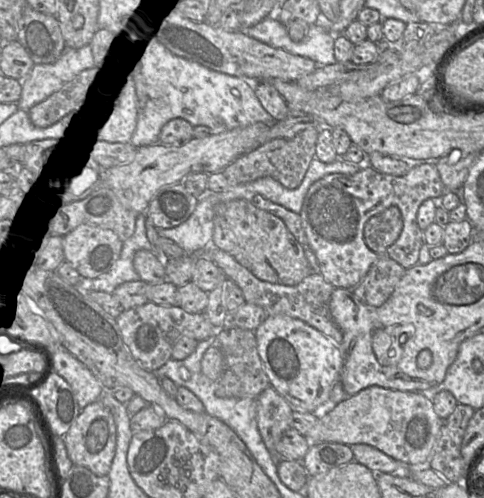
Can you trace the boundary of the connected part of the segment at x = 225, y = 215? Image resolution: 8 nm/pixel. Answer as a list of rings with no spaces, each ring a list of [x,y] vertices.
[[[250,200],[219,203],[214,208],[211,246],[229,253],[262,281],[293,286],[313,273],[303,246],[288,230],[282,219],[256,207]]]

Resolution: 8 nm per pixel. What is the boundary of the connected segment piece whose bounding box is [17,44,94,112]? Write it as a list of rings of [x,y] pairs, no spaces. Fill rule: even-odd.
[[[89,44],[77,49],[66,47],[60,58],[54,63],[34,64],[23,81],[21,96],[17,102],[18,108],[28,112],[32,106],[49,97],[74,78],[80,70],[91,65],[94,65],[94,56]]]

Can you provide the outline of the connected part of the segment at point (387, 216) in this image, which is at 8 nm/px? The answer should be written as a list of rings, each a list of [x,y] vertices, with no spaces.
[[[391,206],[371,217],[365,225],[366,245],[379,256],[397,240],[403,228],[403,220],[398,207]]]

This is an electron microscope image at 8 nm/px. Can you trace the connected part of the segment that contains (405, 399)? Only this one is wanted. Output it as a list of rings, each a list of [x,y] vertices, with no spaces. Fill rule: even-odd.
[[[369,386],[353,396],[347,396],[337,405],[324,407],[321,413],[317,414],[318,422],[306,436],[311,443],[331,442],[349,446],[367,444],[408,465],[428,463],[443,421],[435,413],[432,398],[429,395],[379,386]]]

